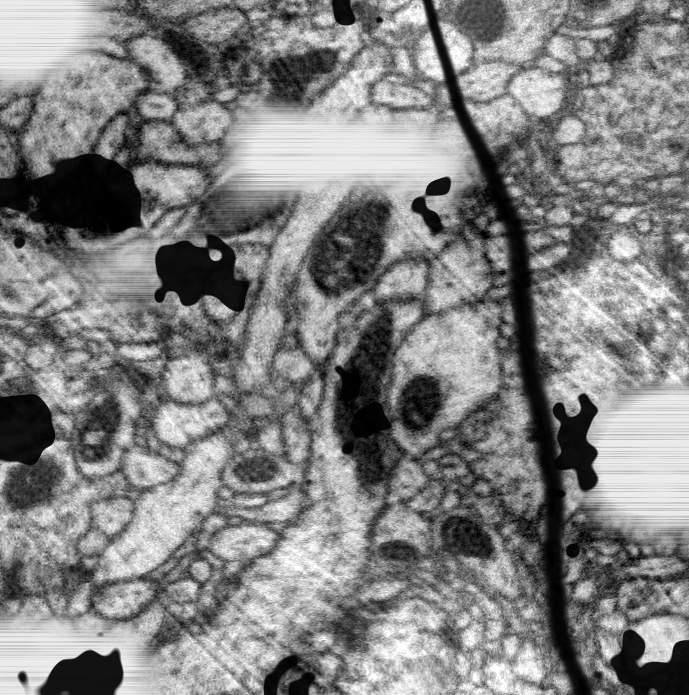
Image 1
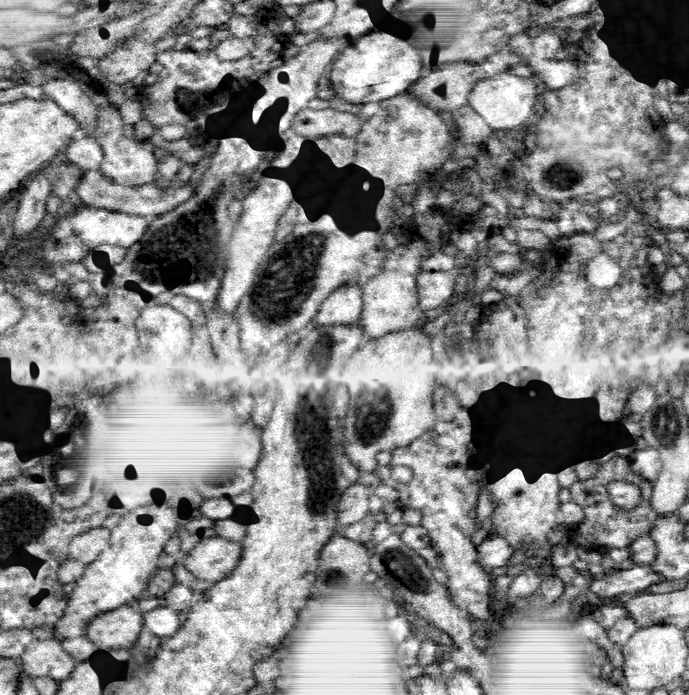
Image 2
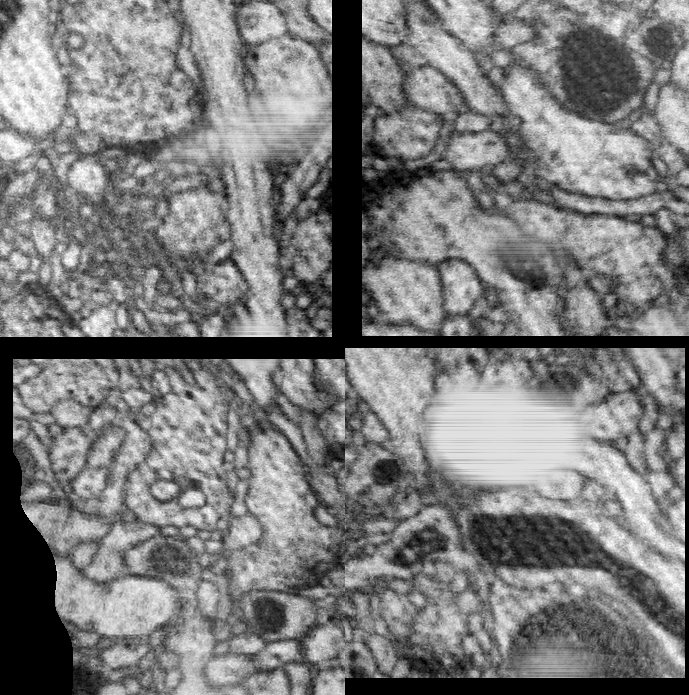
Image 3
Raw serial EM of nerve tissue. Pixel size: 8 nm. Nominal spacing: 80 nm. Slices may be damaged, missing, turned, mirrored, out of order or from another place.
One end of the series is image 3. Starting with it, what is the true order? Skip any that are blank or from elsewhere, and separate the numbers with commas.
3, 1, 2

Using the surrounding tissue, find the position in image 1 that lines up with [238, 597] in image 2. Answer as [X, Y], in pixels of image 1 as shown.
[270, 571]

